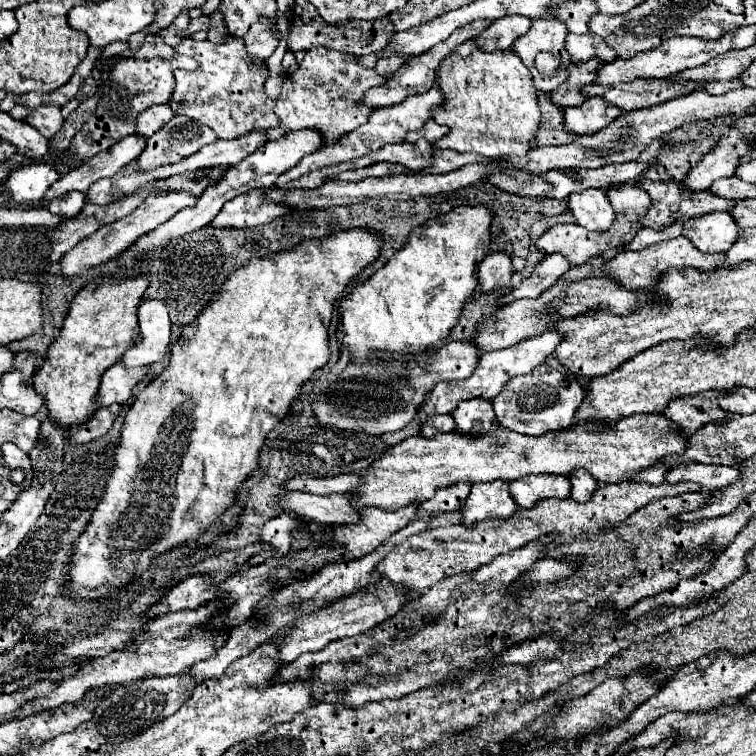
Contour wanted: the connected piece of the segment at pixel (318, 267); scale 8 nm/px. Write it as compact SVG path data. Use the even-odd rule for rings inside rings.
M345 230L345 232L337 232L331 236L319 238L319 240L315 240L315 238L305 240L301 244L293 246L293 250L281 250L277 254L269 254L269 258L253 258L253 260L245 262L245 266L241 266L239 270L229 274L229 278L221 284L215 300L209 302L209 306L205 306L205 310L201 310L201 314L197 316L197 322L183 326L179 340L169 350L169 354L171 354L169 366L157 378L153 378L145 386L143 392L137 394L135 402L131 404L131 408L125 416L125 424L121 430L121 444L119 444L117 454L115 454L113 474L107 482L105 494L103 494L97 510L93 512L93 516L87 524L87 532L83 532L81 538L75 542L73 562L69 564L71 582L65 586L65 594L71 600L89 602L89 600L97 598L97 590L93 590L93 586L125 586L125 584L133 582L137 576L137 566L139 566L139 574L141 574L143 570L149 568L153 558L157 558L159 554L163 554L171 548L181 546L189 538L197 538L199 534L203 534L213 524L213 520L217 516L221 516L225 512L225 508L235 500L237 488L257 468L259 452L261 452L261 446L265 442L265 436L287 416L289 406L299 396L303 382L309 380L317 368L327 364L329 354L331 354L327 330L331 324L335 298L341 296L345 286L367 264L371 264L379 256L379 250L381 250L381 238L377 238L377 234L373 234L373 230Z

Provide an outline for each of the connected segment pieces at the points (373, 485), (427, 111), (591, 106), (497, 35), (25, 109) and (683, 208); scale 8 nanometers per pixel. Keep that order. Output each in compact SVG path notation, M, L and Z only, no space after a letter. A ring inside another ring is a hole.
M635 414L619 420L613 428L603 428L593 422L583 422L565 432L545 436L521 436L517 432L497 428L485 436L473 438L457 432L441 434L437 438L411 436L377 458L371 468L361 474L363 484L351 490L355 506L375 506L383 510L397 510L413 500L427 500L437 488L453 482L491 482L517 480L527 474L569 474L573 470L587 470L595 480L605 484L631 480L639 470L645 470L667 458L667 454L681 454L685 450L685 434L661 414Z
M431 88L427 94L419 94L419 96L409 96L405 102L397 104L397 106L391 106L391 108L379 108L379 110L373 110L373 114L369 116L369 122L365 122L365 126L359 126L357 130L345 134L345 138L341 138L341 142L333 142L333 146L321 146L321 150L305 156L297 166L293 166L291 170L287 170L285 174L281 174L275 182L275 186L285 186L287 182L291 180L297 180L301 178L303 174L309 174L313 170L321 170L325 166L335 166L335 164L341 164L341 162L349 162L353 158L359 158L359 156L365 156L373 150L379 150L383 148L385 144L397 144L397 142L403 142L405 140L405 134L411 132L411 130L419 130L429 118L431 118L431 108L435 106L441 106L443 102L443 96L437 88Z
M589 98L579 106L565 108L565 130L579 136L593 134L609 126L623 112L625 110L617 110L617 106L609 106L607 102L601 102L601 98Z
M505 16L495 20L481 36L475 38L477 46L489 52L509 50L511 44L523 36L531 26L531 18L525 16Z
M25 94L17 96L17 106L11 110L11 116L13 116L15 120L21 120L21 118L25 118L25 116L27 116L27 114L33 110L33 108L25 105L25 100L27 100L27 96L25 96Z
M643 178L643 180L635 180L635 186L645 190L651 198L647 216L641 218L641 226L653 228L653 230L665 230L673 222L685 222L685 220L697 218L701 214L709 214L713 210L727 210L729 212L733 208L731 200L723 200L723 198L711 194L711 190L707 190L707 192L689 192L689 190L685 190L683 192L683 190L679 190L677 182L659 182L659 180L655 182L655 180Z

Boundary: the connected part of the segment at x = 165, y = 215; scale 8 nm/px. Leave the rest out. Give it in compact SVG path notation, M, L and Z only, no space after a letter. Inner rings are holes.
M175 190L175 192L157 192L153 196L147 196L143 200L143 204L139 208L135 208L129 216L113 222L113 224L105 224L101 226L97 232L93 232L89 238L81 240L71 252L67 252L63 256L63 274L65 276L75 276L91 266L97 266L101 262L107 262L111 258L117 258L125 248L129 248L137 238L141 238L143 234L147 234L149 230L155 230L157 226L161 226L163 222L167 222L173 214L177 214L179 210L187 208L187 206L195 206L197 204L197 196L193 196L191 192L181 192L181 190Z

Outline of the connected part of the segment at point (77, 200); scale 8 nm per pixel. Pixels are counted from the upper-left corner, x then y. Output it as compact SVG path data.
M69 192L69 194L63 194L63 196L55 198L55 200L51 200L47 208L49 208L51 214L57 214L57 216L67 220L67 218L77 216L79 210L83 208L83 204L85 204L85 194Z

